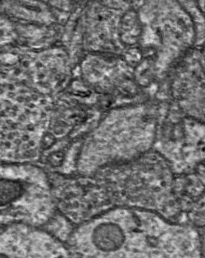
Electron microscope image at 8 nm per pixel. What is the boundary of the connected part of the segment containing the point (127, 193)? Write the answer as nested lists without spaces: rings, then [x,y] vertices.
[[[149,150],[132,161],[105,165],[89,177],[67,176],[62,184],[52,186],[51,193],[57,211],[75,226],[116,207],[153,211],[171,224],[189,223],[173,194],[174,178],[165,158]]]

